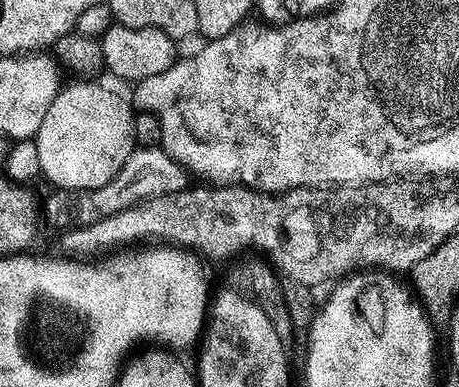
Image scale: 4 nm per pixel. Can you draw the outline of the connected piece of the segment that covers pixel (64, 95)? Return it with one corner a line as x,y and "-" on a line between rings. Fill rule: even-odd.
79,81
77,85
66,86
58,93
44,116
43,123
34,138
42,178
47,179
53,187
69,192
99,189
108,184
122,169
137,145
134,119
136,112
132,102
101,86
95,81

